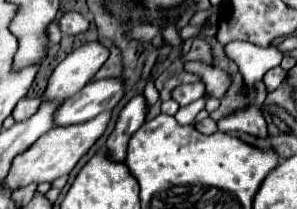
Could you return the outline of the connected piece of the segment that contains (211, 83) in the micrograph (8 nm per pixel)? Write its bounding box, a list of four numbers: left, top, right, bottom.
[186,62,228,98]

